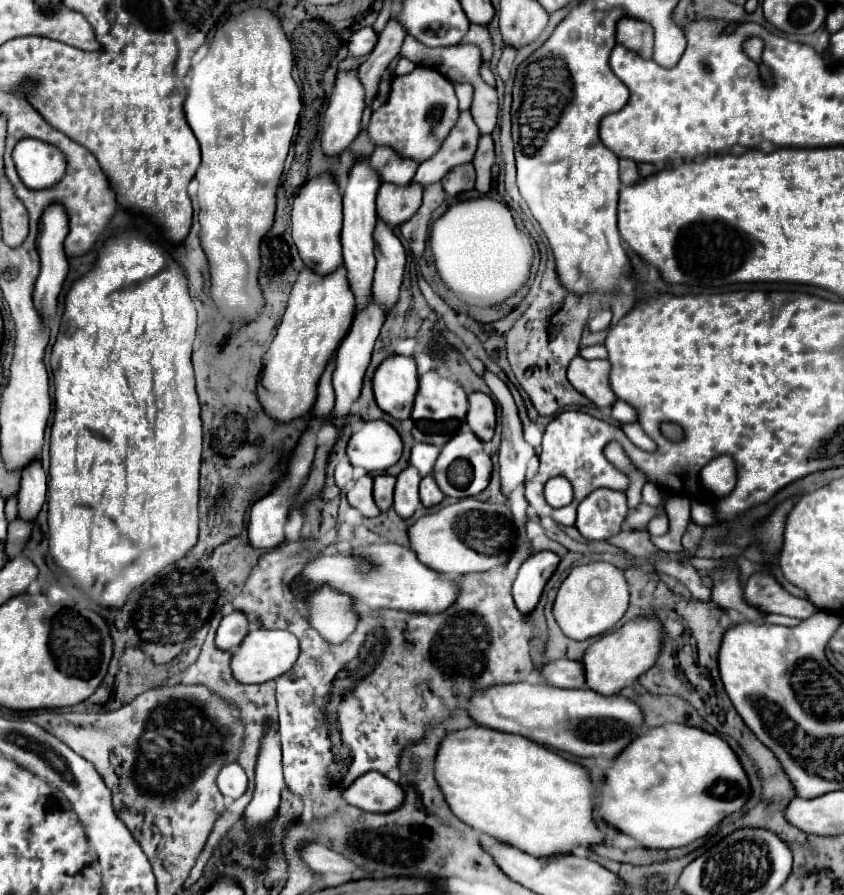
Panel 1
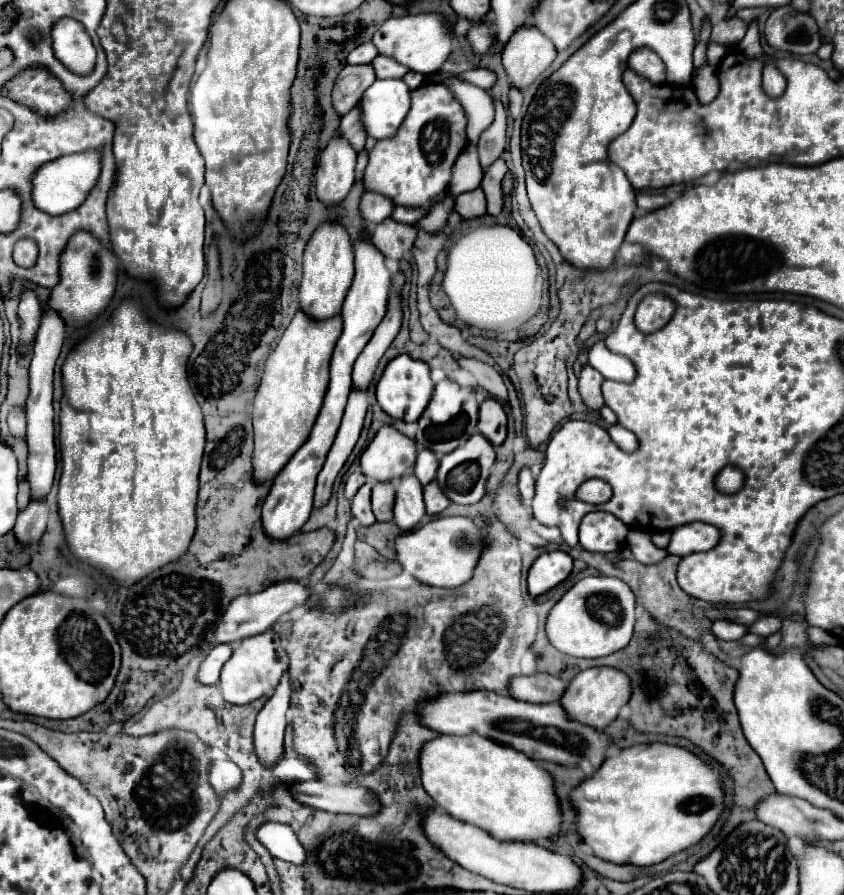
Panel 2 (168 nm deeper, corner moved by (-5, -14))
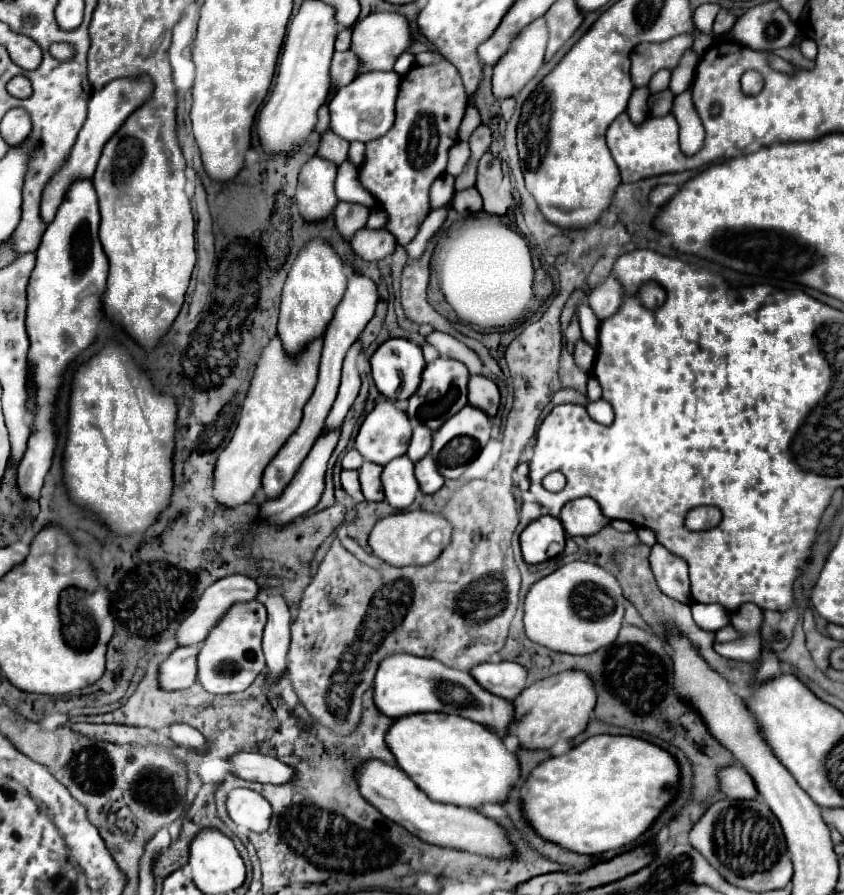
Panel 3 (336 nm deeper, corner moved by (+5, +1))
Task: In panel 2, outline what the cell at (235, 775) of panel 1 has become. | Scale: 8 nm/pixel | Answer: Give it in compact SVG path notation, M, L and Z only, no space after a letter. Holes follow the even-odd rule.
M216 759L216 761L212 763L212 769L210 769L210 783L212 783L214 791L224 797L224 795L228 795L228 793L240 789L242 771L240 771L238 765L232 763L232 761Z

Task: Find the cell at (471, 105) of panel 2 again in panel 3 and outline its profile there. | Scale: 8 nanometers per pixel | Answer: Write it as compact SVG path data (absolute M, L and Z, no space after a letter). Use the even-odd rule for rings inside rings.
M468 106L466 108L466 114L464 114L464 120L460 124L460 132L458 132L458 138L468 142L468 138L472 136L474 128L478 128L480 124L480 114L478 114L478 108L476 106Z

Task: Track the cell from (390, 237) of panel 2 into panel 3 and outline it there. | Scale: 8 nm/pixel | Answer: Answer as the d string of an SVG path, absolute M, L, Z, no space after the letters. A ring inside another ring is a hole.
M362 228L356 232L356 236L350 240L350 246L356 256L360 256L366 262L378 262L386 256L390 256L396 248L396 240L386 230L368 230Z

